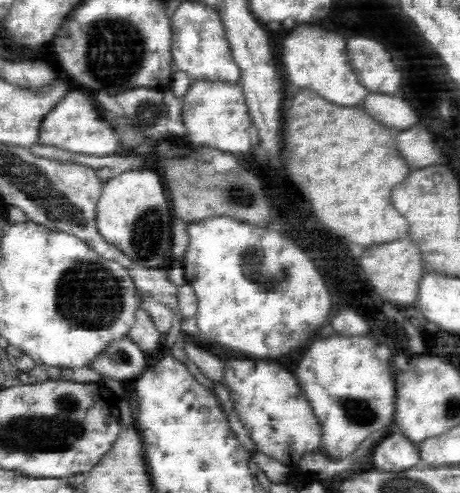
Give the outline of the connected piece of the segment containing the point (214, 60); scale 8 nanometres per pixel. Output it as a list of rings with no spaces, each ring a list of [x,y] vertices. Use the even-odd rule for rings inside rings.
[[[182,2],[172,14],[172,52],[177,70],[186,72],[190,81],[210,81],[213,83],[236,83],[240,78],[240,69],[228,45],[226,32],[220,14],[214,8],[208,8],[200,2]]]

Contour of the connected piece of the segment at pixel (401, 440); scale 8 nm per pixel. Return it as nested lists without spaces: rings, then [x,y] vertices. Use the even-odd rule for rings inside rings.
[[[398,430],[375,443],[368,455],[372,466],[380,471],[400,472],[420,465],[419,449],[411,440],[406,440]]]

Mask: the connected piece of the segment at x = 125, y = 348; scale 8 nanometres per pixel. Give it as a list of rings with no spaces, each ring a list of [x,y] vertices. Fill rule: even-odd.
[[[128,336],[106,346],[106,350],[88,364],[102,376],[114,380],[132,380],[146,366],[146,354]]]

